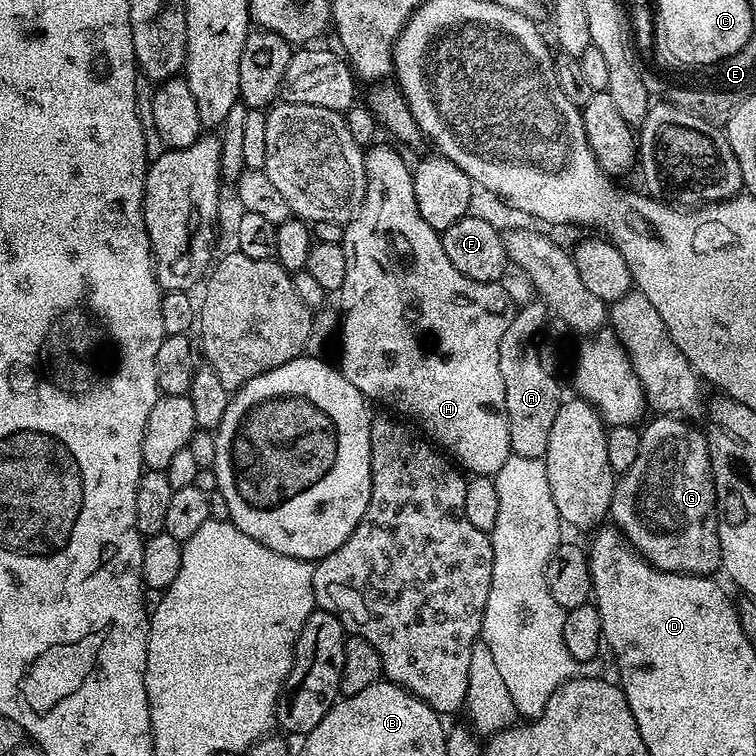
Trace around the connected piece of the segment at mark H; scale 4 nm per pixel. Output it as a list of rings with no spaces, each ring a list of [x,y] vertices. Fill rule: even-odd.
[[[380,142],[373,143],[364,153],[364,169],[366,170],[364,201],[361,202],[356,215],[344,225],[343,249],[346,260],[346,274],[345,281],[342,282],[342,286],[338,291],[340,304],[344,307],[342,310],[339,309],[338,312],[339,370],[362,393],[365,401],[373,402],[372,400],[377,400],[380,404],[389,404],[393,408],[393,410],[391,409],[393,413],[401,412],[401,414],[396,413],[401,417],[413,416],[429,432],[427,435],[461,469],[477,476],[495,477],[496,471],[508,461],[512,452],[510,434],[508,433],[508,415],[506,414],[506,386],[502,386],[502,374],[500,373],[500,343],[502,342],[502,334],[506,334],[506,330],[512,321],[514,304],[512,308],[507,294],[500,289],[501,285],[499,283],[483,284],[482,282],[474,282],[470,278],[466,278],[466,274],[454,270],[454,262],[450,262],[450,258],[446,258],[446,250],[440,241],[441,233],[430,227],[426,222],[426,218],[422,218],[422,214],[418,210],[418,202],[414,198],[413,169],[410,164],[408,168],[407,162],[390,145],[380,144]]]

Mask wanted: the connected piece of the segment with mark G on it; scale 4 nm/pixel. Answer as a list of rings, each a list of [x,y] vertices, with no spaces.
[[[657,415],[652,419],[656,420],[649,419],[643,425],[634,466],[616,481],[611,523],[655,568],[664,572],[689,572],[692,576],[712,576],[721,571],[722,550],[707,435],[692,425],[695,423],[679,415]]]

